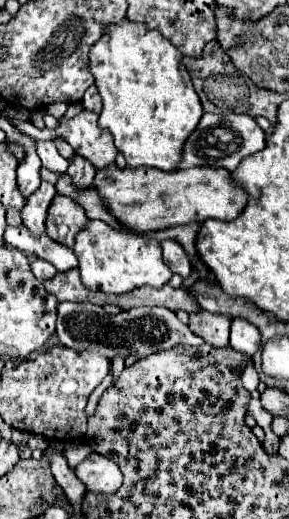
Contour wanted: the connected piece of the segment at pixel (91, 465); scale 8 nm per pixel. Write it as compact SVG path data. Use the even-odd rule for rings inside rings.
M90 452L84 462L76 466L76 476L84 482L88 492L114 494L122 486L120 468L102 454Z

